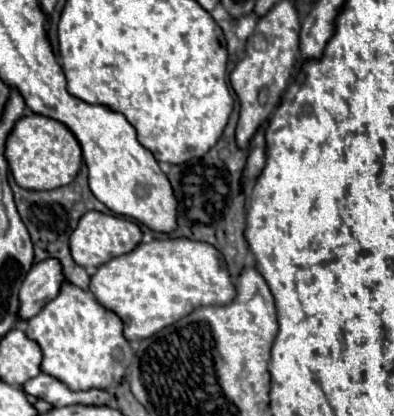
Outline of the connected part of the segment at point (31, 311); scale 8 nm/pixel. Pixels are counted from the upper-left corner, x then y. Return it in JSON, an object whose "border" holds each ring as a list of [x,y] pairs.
{"border":[[[50,258],[44,262],[38,262],[32,266],[28,276],[22,282],[22,290],[18,294],[20,298],[20,310],[16,312],[20,320],[30,320],[36,316],[46,302],[50,302],[62,284],[64,276],[60,270],[60,262]]]}

